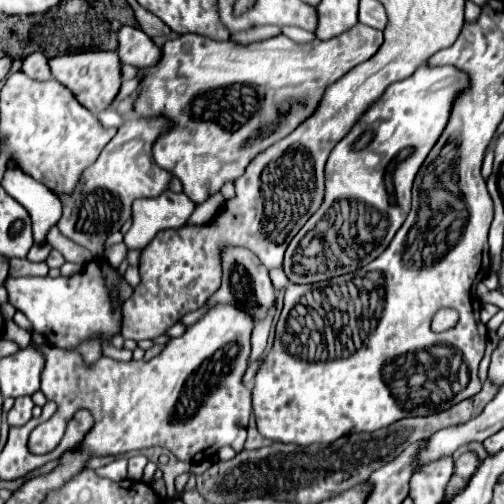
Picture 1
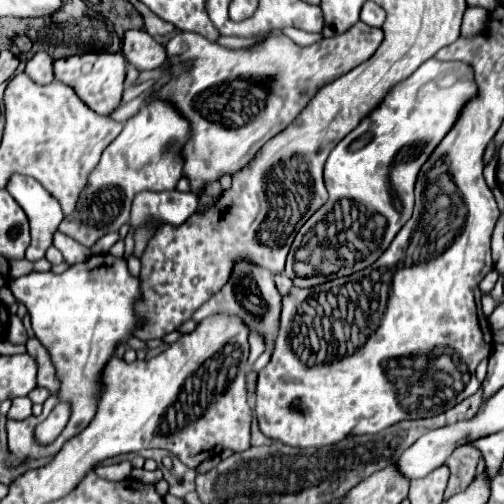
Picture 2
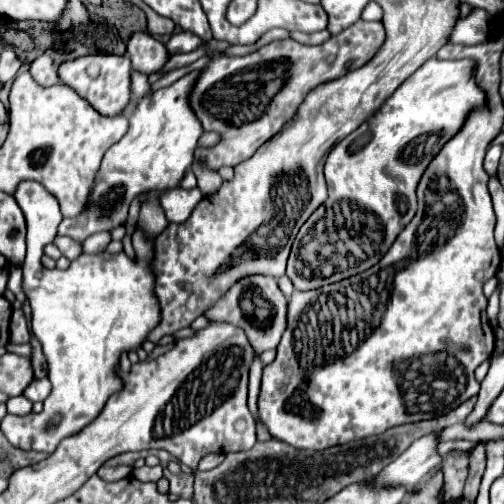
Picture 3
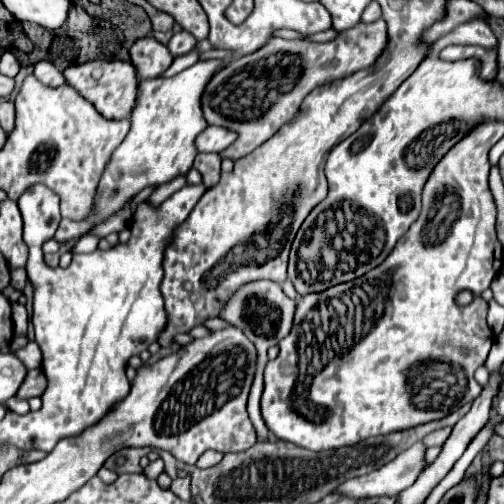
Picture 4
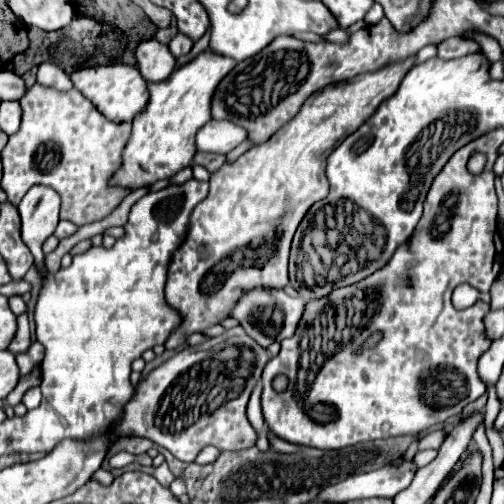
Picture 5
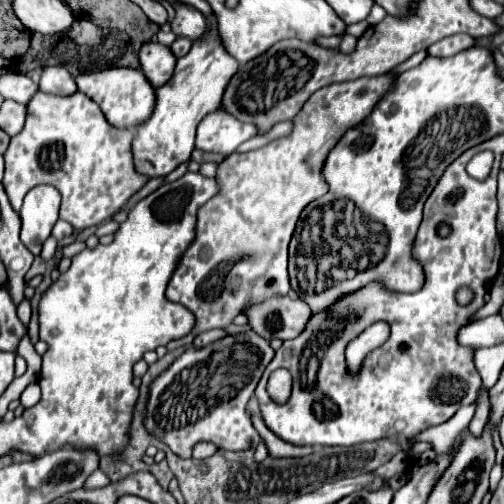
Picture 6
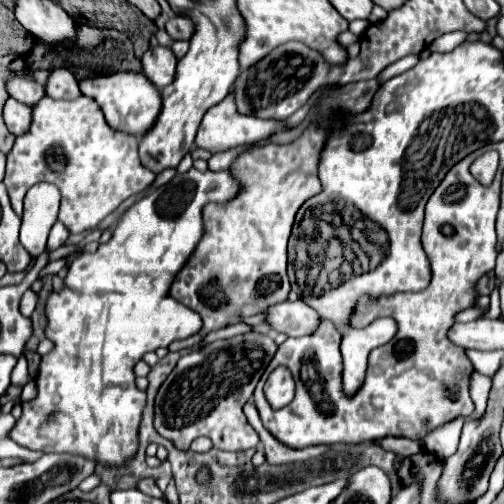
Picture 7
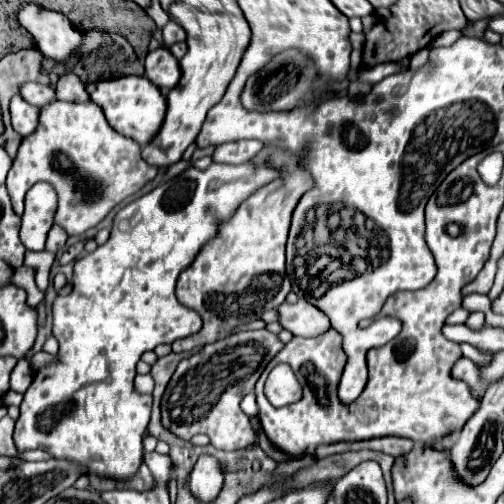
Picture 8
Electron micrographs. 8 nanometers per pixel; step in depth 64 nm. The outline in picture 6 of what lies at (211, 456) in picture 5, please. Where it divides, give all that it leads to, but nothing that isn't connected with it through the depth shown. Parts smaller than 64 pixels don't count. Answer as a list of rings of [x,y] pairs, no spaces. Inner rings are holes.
[[[198,442],[198,444],[194,446],[194,450],[192,450],[192,458],[202,460],[202,458],[212,456],[214,452],[216,452],[216,446],[214,446],[212,442]]]

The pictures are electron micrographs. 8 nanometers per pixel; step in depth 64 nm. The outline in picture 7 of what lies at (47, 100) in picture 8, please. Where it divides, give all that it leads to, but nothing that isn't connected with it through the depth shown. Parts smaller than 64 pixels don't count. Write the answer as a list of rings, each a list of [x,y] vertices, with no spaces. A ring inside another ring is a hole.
[[[10,80],[8,94],[12,98],[16,98],[18,102],[24,102],[28,106],[36,106],[46,96],[46,88],[34,80]]]

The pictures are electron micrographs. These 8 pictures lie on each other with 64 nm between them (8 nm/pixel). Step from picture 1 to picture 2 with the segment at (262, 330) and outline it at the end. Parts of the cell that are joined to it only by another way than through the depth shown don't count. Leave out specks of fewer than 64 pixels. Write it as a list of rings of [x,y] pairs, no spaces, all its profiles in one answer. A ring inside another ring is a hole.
[[[250,332],[248,341],[250,345],[248,363],[252,365],[265,351],[265,344],[263,338],[256,332]]]

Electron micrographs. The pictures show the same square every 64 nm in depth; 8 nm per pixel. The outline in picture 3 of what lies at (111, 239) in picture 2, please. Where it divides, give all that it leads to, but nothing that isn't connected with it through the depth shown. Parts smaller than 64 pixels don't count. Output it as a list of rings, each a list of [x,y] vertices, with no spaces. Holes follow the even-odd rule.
[[[109,232],[96,233],[88,237],[82,243],[82,250],[85,253],[98,253],[105,251],[107,245],[111,241],[111,235]]]

